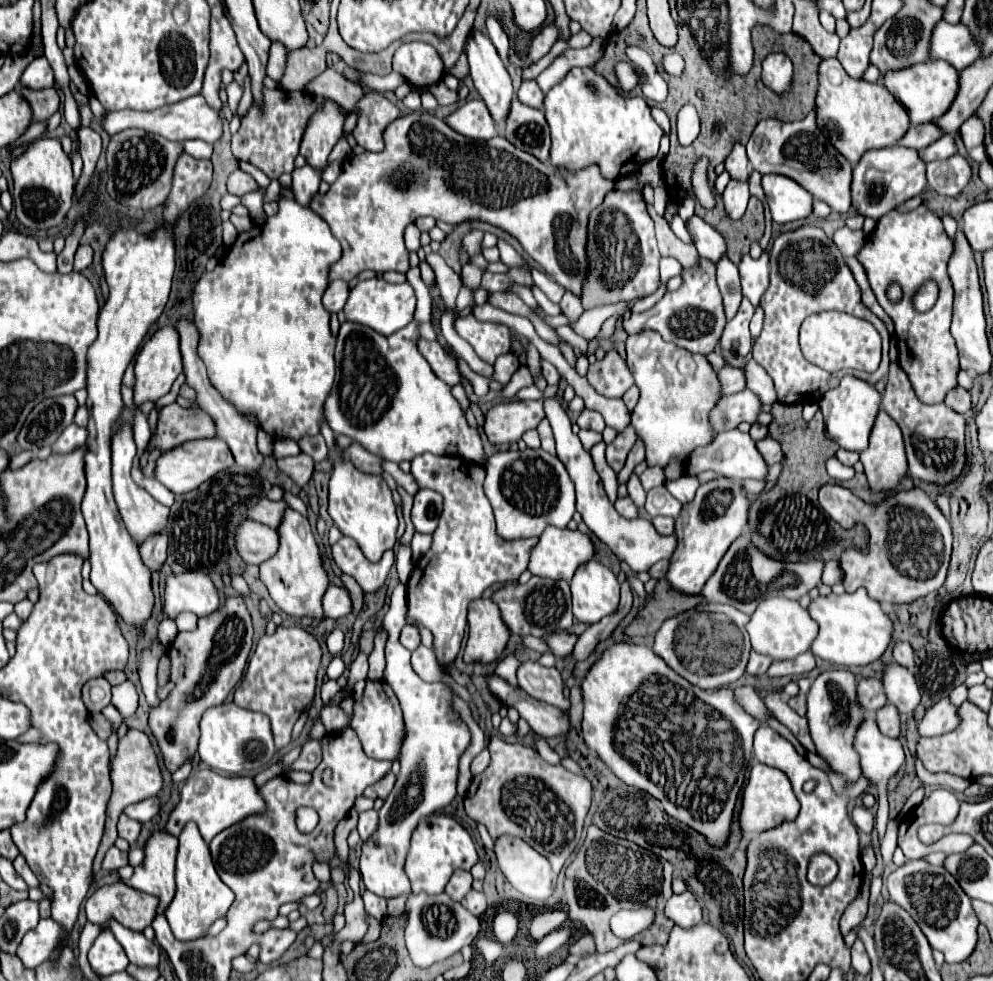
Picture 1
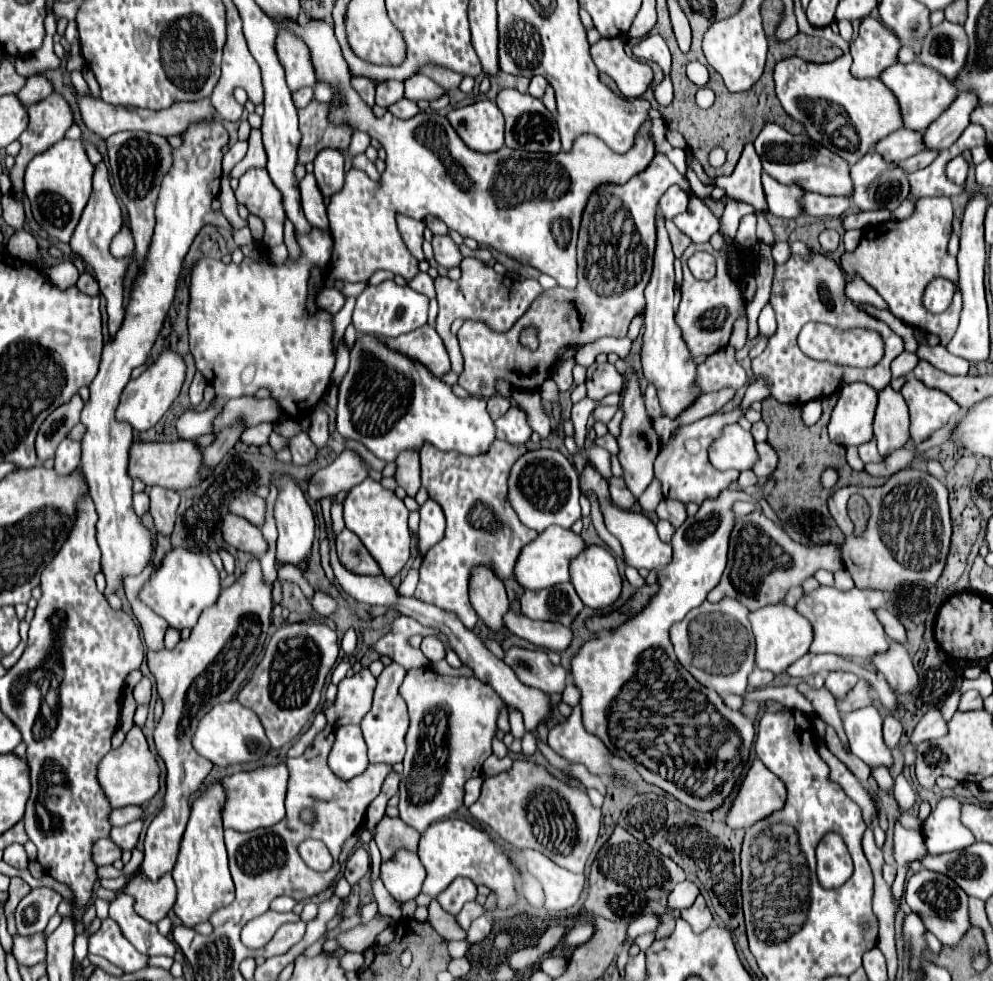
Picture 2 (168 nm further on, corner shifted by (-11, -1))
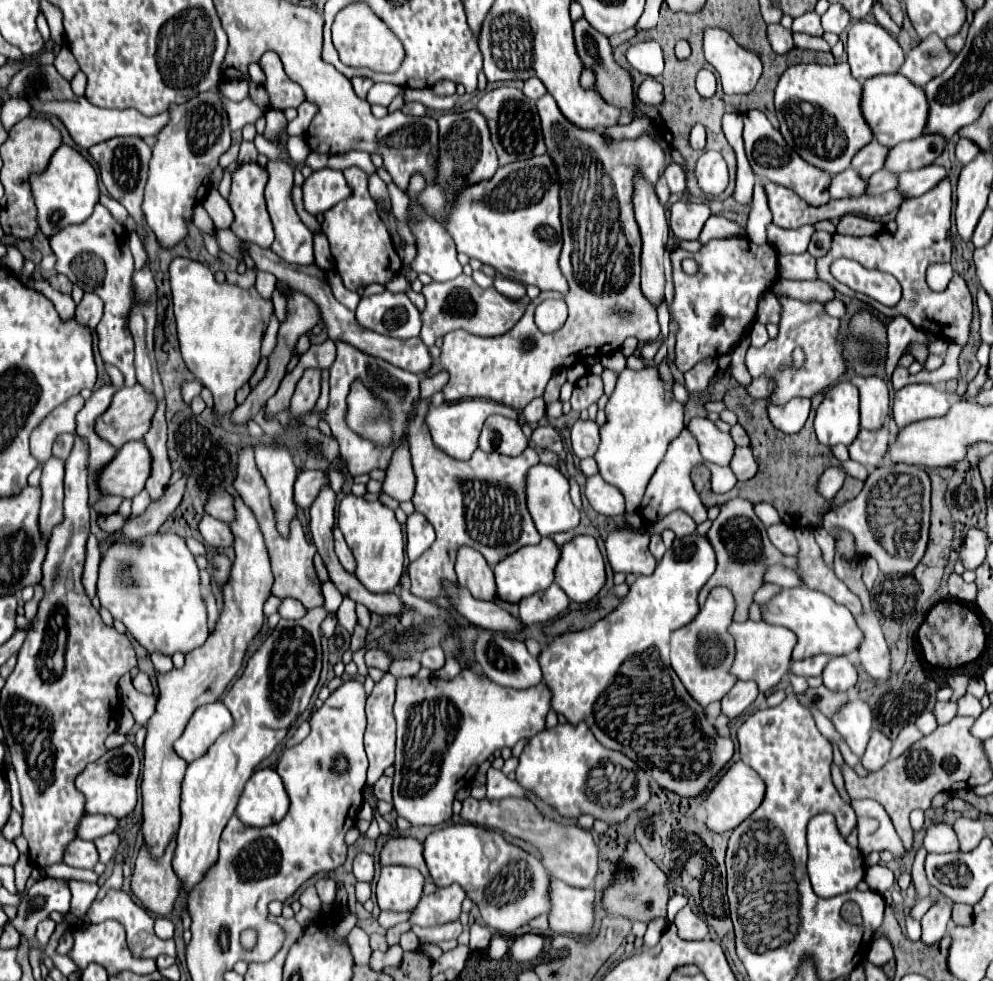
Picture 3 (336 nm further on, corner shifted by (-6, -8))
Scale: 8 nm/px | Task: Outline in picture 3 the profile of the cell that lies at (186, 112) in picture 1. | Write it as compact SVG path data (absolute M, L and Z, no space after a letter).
M26 64L10 82L8 86L10 96L20 96L26 98L34 110L38 112L48 112L56 114L64 126L68 128L70 136L80 148L90 148L94 144L106 142L116 136L156 136L170 120L170 112L162 112L158 116L144 116L136 110L104 110L94 104L90 104L84 96L76 96L70 88L70 82L58 74L54 66L38 66L38 64Z

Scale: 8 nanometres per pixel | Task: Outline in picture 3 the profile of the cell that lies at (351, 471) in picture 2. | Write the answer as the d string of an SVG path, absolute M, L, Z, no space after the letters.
M304 470L298 474L294 484L294 500L302 508L310 508L324 486L328 486L326 470Z

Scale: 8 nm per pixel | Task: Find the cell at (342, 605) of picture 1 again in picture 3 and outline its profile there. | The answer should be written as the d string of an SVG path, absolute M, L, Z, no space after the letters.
M284 598L280 608L278 608L280 616L282 618L300 618L304 616L308 610L304 608L304 604L300 604L300 600L294 600L294 598Z

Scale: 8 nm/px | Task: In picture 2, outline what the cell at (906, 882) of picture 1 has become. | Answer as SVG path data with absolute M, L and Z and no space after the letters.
M937 873L937 879L909 879L905 889L905 901L911 907L911 911L919 913L919 917L925 923L925 929L931 931L945 945L957 945L957 941L969 929L967 895L953 879L941 873Z

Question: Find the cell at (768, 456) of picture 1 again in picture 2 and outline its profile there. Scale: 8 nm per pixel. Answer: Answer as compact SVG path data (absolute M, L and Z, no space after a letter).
M757 443L755 449L759 453L759 459L755 461L755 465L753 465L751 471L757 477L769 477L769 473L773 473L773 469L777 467L777 453L767 443Z

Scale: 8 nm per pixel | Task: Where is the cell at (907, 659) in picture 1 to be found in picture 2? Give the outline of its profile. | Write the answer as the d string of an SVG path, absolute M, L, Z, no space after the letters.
M877 609L875 615L877 615L877 619L881 621L881 625L883 625L883 629L885 629L885 633L887 633L889 639L893 639L893 641L901 641L901 643L907 643L905 629L903 629L903 625L899 623L899 619L897 619L893 613L889 613L887 609Z

